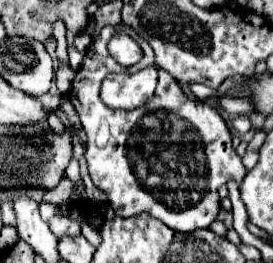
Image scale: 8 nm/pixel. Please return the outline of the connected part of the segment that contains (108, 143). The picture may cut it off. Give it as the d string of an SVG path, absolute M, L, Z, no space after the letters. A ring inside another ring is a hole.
M127 25L105 27L101 31L101 39L87 49L69 95L87 135L85 159L89 165L89 175L95 187L107 193L115 215L131 217L147 211L167 227L187 233L209 227L217 219L217 187L227 179L239 181L247 169L231 147L231 133L221 115L207 103L191 101L179 83L163 69L159 69L155 97L141 111L113 111L101 103L101 79L113 71L135 73L153 63L155 57L149 43L143 37L137 37L137 33L129 33ZM117 33L133 37L139 47L145 49L137 65L123 67L107 51L109 39Z

